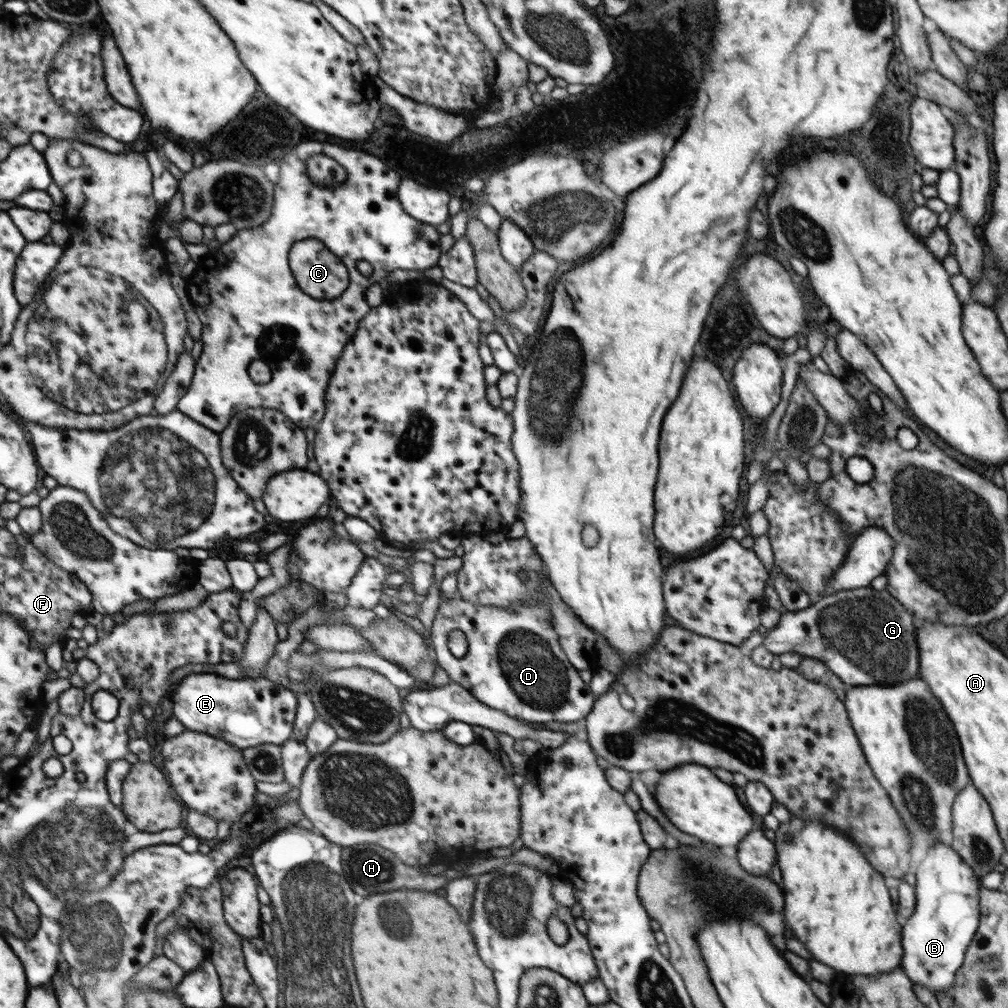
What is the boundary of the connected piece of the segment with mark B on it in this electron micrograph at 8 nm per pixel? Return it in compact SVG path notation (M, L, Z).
M938 842L928 850L928 855L916 869L915 909L902 927L902 955L900 968L912 982L918 982L935 992L952 986L957 970L962 966L968 946L979 927L979 891L981 884L974 869L966 864L952 846Z

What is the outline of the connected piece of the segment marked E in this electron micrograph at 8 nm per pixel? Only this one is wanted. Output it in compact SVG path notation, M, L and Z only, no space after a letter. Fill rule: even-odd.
M196 673L186 675L176 686L172 714L186 729L220 737L241 749L259 744L281 746L294 730L297 697L266 677L228 679L217 673Z

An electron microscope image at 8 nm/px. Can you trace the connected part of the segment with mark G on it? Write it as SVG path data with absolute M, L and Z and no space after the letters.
M871 586L832 592L802 611L788 611L780 616L780 622L767 631L763 645L775 655L797 652L804 657L820 659L848 686L894 686L919 674L919 648L917 622L914 615L900 604L886 589L875 590Z

